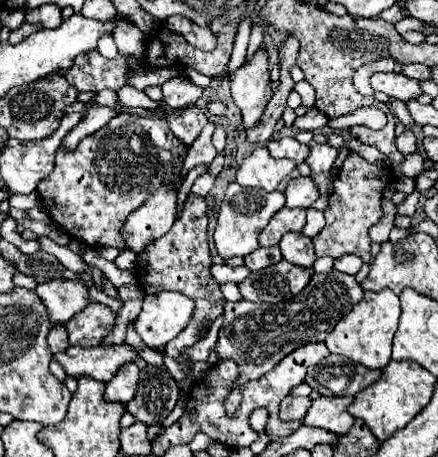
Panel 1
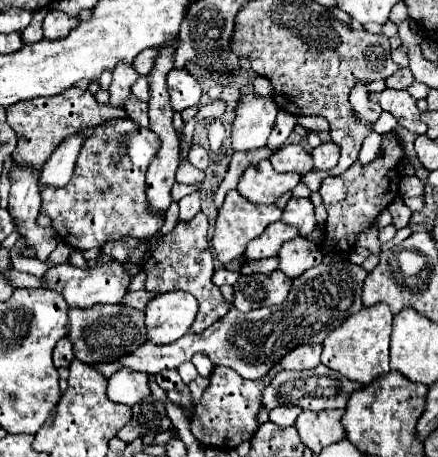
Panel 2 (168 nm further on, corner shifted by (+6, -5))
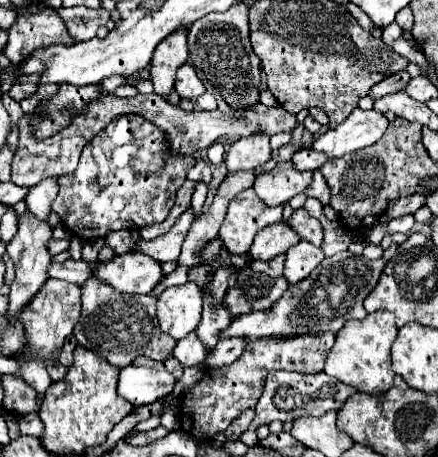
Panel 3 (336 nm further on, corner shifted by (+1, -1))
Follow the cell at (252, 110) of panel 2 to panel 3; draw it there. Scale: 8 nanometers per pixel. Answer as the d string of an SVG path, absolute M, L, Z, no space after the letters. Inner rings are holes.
M258 133L258 135L242 137L236 143L232 143L226 153L228 173L258 169L264 163L268 163L272 159L272 149L270 149L268 139L270 139L268 135Z

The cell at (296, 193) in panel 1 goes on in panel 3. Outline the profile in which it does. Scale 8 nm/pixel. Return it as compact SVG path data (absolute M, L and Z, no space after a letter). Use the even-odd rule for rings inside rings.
M302 207L298 211L292 213L292 219L290 219L290 227L298 233L298 237L302 241L310 241L312 245L320 247L322 245L322 239L324 239L324 229L320 225L318 219L310 217L308 211Z

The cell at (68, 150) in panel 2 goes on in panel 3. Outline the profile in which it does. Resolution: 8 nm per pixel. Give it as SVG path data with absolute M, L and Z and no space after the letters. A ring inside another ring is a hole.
M50 177L46 181L40 181L38 185L34 185L28 191L28 195L26 195L24 201L26 201L26 211L32 217L36 217L40 221L46 221L48 219L48 215L52 211L50 205L52 205L56 193L58 193L58 183L56 181L58 181L56 177Z

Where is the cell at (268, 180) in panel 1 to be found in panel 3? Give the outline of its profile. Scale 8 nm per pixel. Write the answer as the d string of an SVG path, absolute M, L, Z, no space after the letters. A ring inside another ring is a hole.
M278 163L272 171L256 177L254 191L266 205L274 207L288 203L298 193L304 193L310 183L312 171L296 171L292 163Z

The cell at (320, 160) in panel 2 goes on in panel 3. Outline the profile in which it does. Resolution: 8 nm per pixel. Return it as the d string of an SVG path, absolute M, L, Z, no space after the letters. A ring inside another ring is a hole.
M356 107L348 115L348 119L340 123L336 129L328 129L326 133L318 135L312 147L316 151L326 153L332 159L342 157L362 147L374 145L384 135L386 127L388 127L388 119L382 113L374 109L362 111Z

